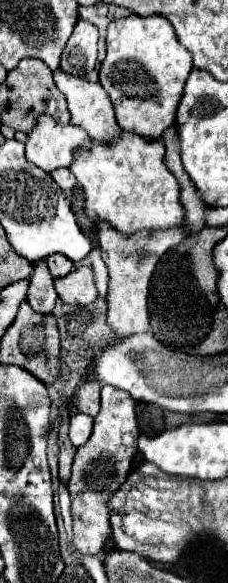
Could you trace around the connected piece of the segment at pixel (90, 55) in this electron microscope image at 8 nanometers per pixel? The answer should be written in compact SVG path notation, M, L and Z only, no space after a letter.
M80 19L74 27L72 37L66 43L60 69L76 77L86 77L86 73L92 71L96 65L96 41L98 29Z

